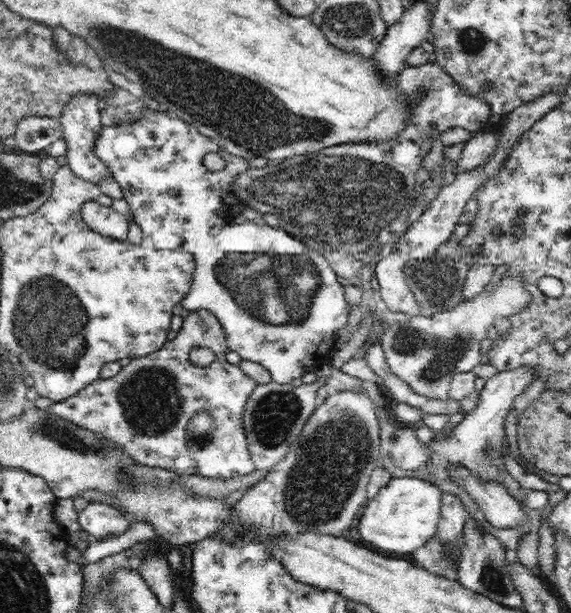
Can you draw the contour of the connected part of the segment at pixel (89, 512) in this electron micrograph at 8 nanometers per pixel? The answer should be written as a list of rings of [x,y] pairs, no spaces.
[[[92,501],[79,514],[78,520],[82,530],[86,530],[93,538],[101,540],[101,538],[113,538],[121,536],[129,530],[133,519],[129,515],[122,514],[115,506]]]

